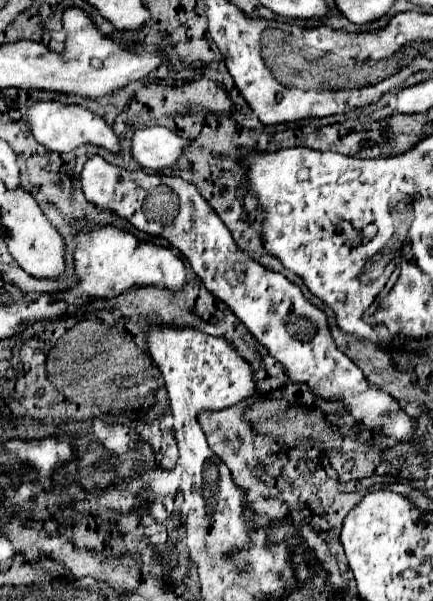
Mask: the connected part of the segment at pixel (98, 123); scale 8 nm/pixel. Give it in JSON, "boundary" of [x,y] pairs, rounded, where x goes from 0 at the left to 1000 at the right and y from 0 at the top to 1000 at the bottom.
{"boundary":[[[85,168],[62,181],[58,198],[72,205],[81,231],[95,241],[104,241],[113,251],[159,255],[187,241],[219,241],[219,245],[238,245],[266,258],[279,255],[275,228],[266,225],[266,218],[229,191],[210,188],[206,181],[196,181],[187,175],[141,175],[132,168]]]}

